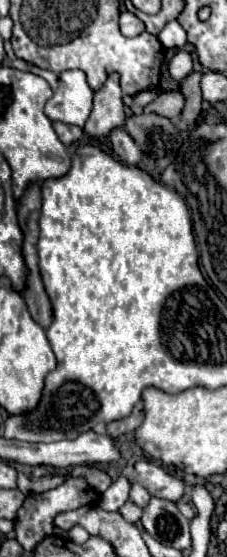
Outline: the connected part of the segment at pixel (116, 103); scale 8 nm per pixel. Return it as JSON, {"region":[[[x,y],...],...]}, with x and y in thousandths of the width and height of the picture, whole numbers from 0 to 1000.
{"region":[[[498,129],[463,144],[463,151],[410,169],[410,197],[374,223],[374,237],[392,244],[471,244],[498,230],[542,226],[551,197],[542,197],[542,165],[524,154],[524,133]]]}

